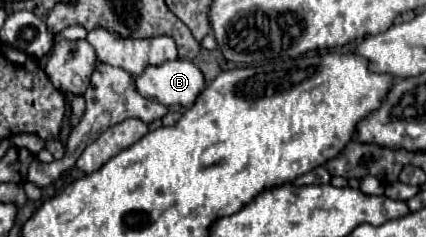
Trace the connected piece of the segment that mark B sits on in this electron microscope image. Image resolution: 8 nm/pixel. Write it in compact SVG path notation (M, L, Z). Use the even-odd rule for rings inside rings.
M183 59L167 61L159 67L147 67L143 75L135 77L137 91L161 105L191 107L205 87L203 73Z

